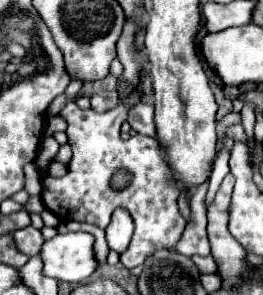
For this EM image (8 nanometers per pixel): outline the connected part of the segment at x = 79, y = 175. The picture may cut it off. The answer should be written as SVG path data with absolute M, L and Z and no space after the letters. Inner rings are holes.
M126 21L122 37L118 39L118 57L124 65L122 77L132 83L132 93L128 101L120 101L116 109L106 113L96 113L92 109L80 109L74 101L68 101L60 111L60 117L68 123L66 135L68 145L72 147L72 159L68 163L68 173L64 177L52 177L48 174L40 179L42 185L42 203L62 221L86 221L98 227L106 227L110 223L110 215L116 207L124 207L130 211L134 219L134 237L132 247L122 253L122 263L128 269L134 269L156 251L156 247L174 247L186 227L186 219L178 211L178 197L180 189L170 177L170 169L164 163L164 155L156 145L156 138L135 134L128 141L120 139L120 125L126 119L128 105L138 101L136 97L136 81L140 71L146 69L148 57L144 49L134 49L134 31L136 27ZM118 171L130 173L130 185L122 189L112 189L112 177Z

